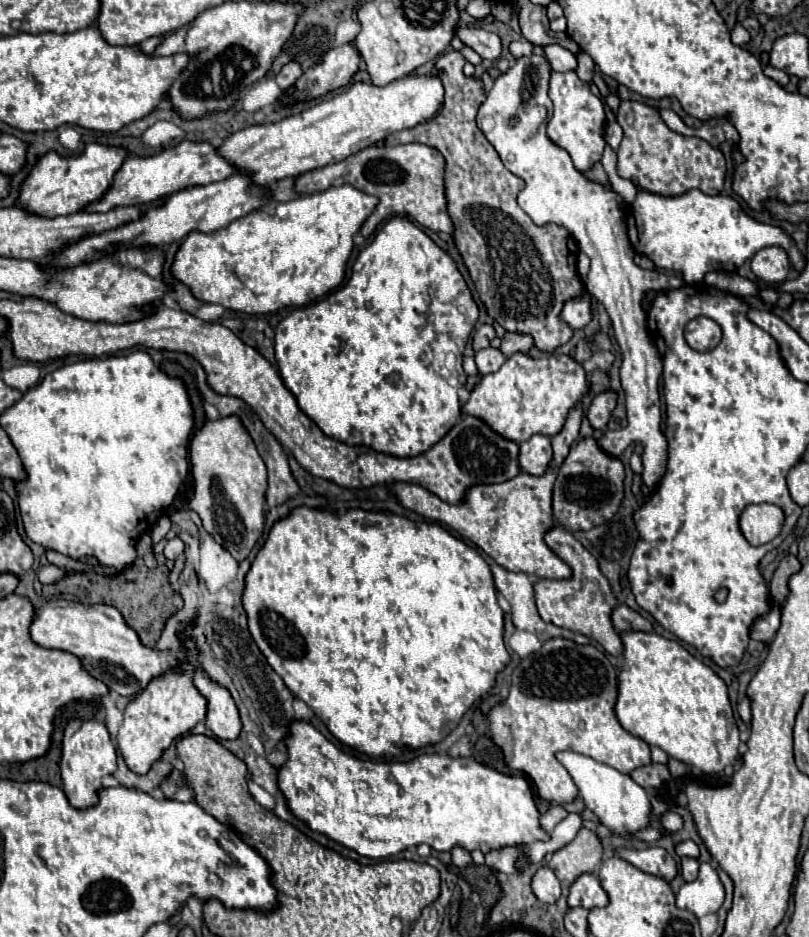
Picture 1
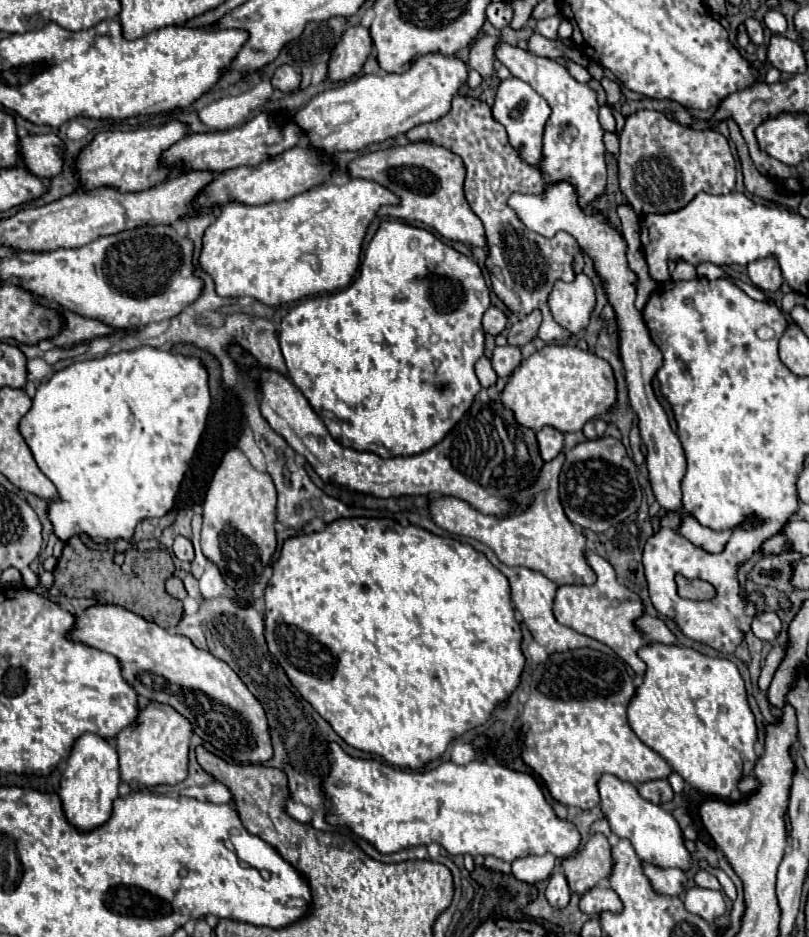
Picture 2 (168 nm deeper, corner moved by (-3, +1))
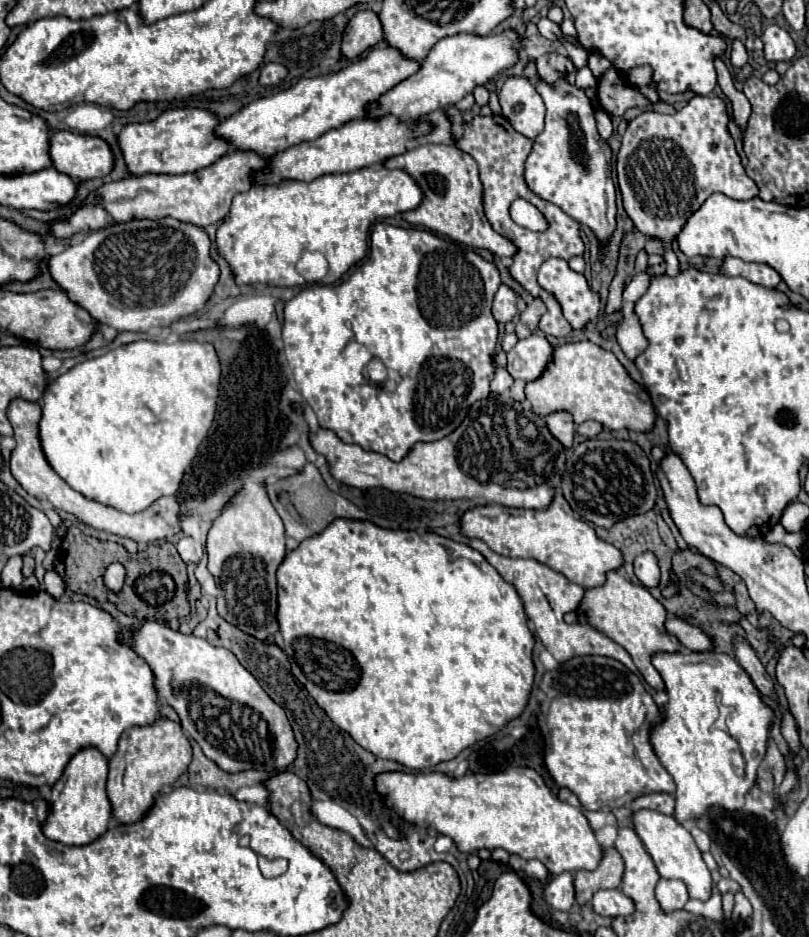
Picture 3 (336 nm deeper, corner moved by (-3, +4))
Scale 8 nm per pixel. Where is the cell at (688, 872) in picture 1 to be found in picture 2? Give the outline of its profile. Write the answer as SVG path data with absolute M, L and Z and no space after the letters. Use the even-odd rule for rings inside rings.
M697 869L695 871L695 883L699 887L707 887L707 889L721 889L719 881L713 875L709 875L707 871L703 871L703 869Z

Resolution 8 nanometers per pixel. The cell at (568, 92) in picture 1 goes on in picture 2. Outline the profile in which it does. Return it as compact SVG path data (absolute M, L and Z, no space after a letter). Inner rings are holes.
M505 41L495 45L495 59L501 61L511 75L531 83L539 95L543 95L551 107L551 117L545 125L543 137L543 155L545 161L541 163L541 173L545 183L567 179L575 185L579 195L579 205L587 207L595 201L597 195L605 189L607 167L605 167L605 145L603 145L603 127L599 125L599 103L597 91L591 89L587 83L579 83L569 75L569 71L547 57L537 57L521 47L513 47Z

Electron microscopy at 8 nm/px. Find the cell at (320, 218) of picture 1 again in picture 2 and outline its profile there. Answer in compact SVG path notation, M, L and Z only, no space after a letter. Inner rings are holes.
M351 179L345 185L325 183L317 189L305 191L287 201L267 203L259 207L231 203L225 205L217 215L215 223L207 227L203 235L203 249L199 255L199 267L207 275L211 275L219 297L253 297L271 307L299 301L303 297L313 297L319 293L345 289L359 267L363 237L377 209L381 205L397 205L397 203L399 197L395 197L389 189L375 185L375 181L367 179ZM307 253L319 259L319 269L313 269L307 263L303 263L301 257Z

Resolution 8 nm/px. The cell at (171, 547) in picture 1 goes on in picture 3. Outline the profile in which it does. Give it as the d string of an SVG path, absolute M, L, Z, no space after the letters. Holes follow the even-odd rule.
M183 536L177 542L177 550L179 550L179 556L183 558L183 562L199 562L203 556L203 546L189 536Z

